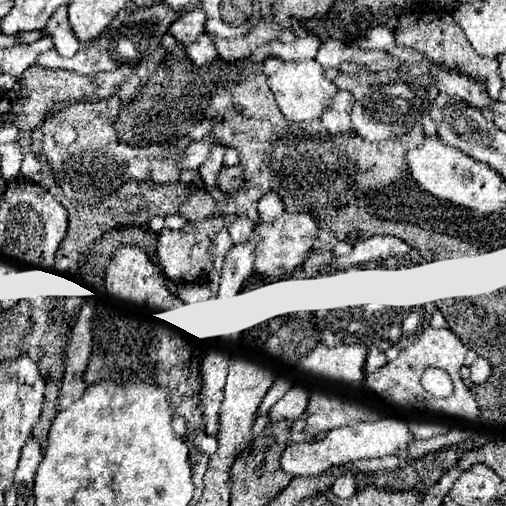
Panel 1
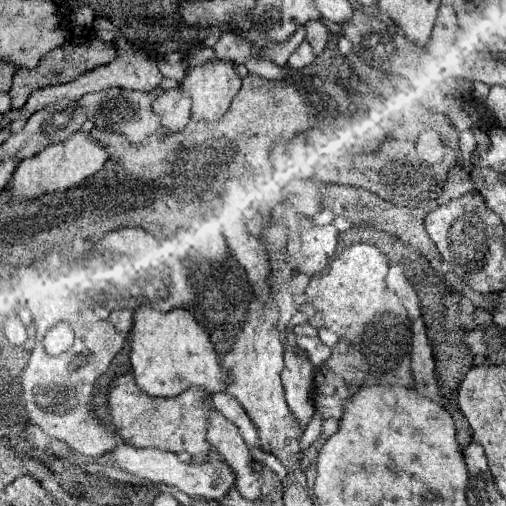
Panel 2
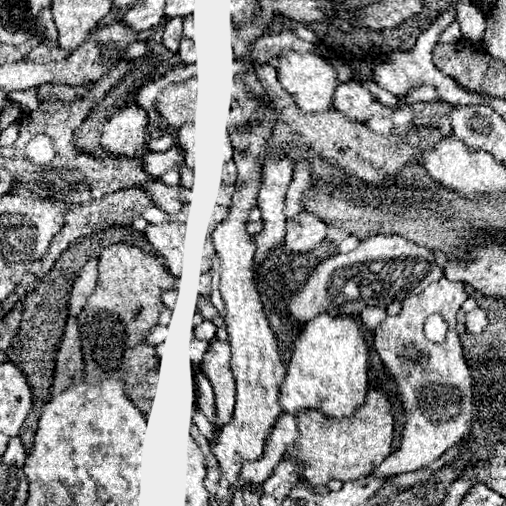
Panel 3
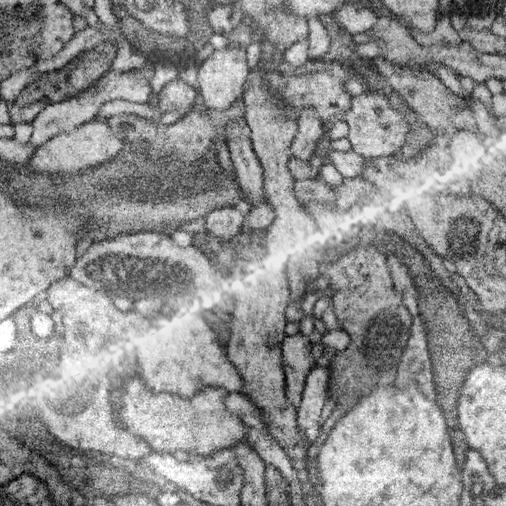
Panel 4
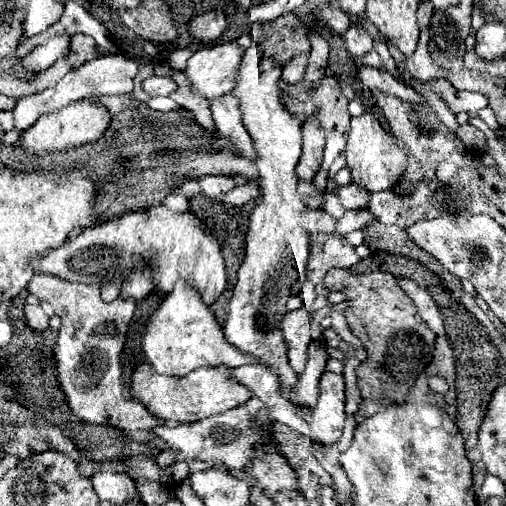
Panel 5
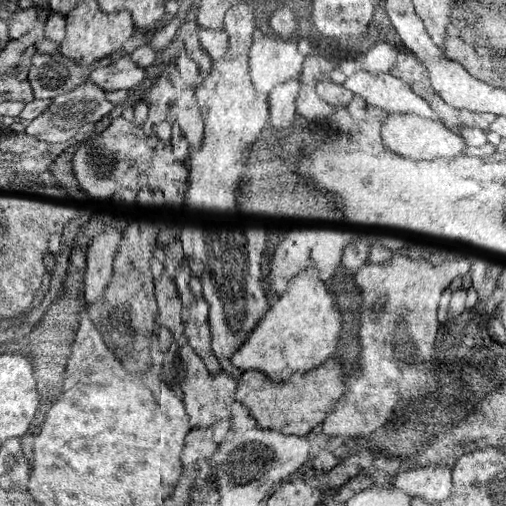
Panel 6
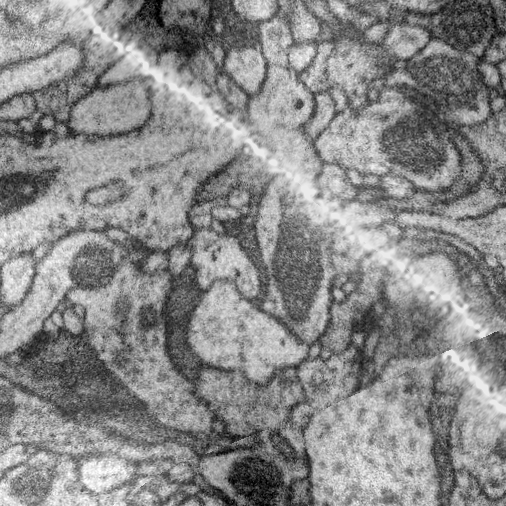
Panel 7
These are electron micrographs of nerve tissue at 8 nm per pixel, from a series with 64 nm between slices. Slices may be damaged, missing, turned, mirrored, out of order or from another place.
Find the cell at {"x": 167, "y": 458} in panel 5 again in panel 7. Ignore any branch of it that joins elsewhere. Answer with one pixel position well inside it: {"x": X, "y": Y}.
{"x": 180, "y": 472}

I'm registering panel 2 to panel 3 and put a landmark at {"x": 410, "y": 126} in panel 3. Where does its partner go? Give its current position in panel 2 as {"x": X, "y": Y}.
{"x": 127, "y": 120}

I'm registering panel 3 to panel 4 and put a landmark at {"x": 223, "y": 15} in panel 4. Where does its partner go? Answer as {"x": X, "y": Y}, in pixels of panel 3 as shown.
{"x": 298, "y": 11}

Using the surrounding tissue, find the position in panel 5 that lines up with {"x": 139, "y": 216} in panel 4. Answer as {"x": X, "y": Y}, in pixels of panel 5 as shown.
{"x": 125, "y": 191}

